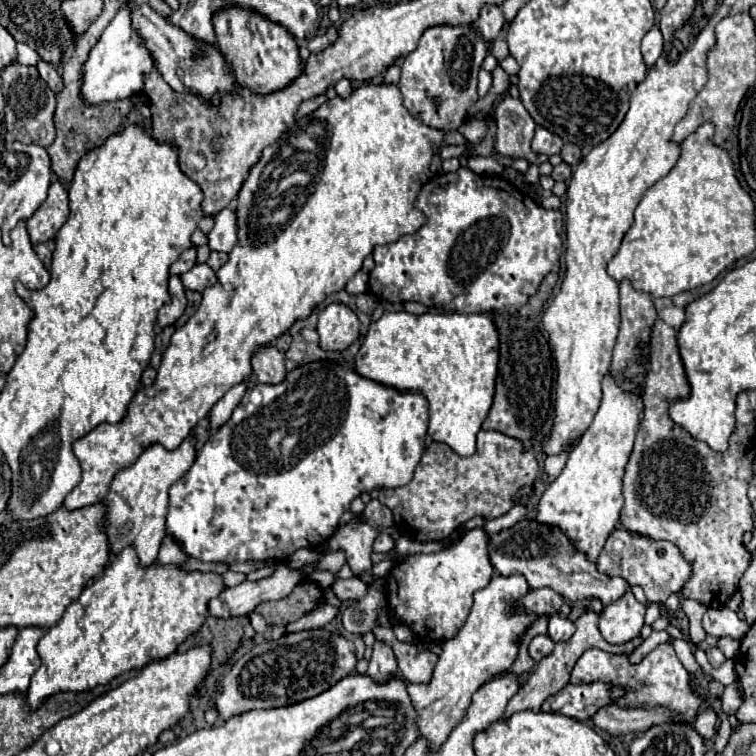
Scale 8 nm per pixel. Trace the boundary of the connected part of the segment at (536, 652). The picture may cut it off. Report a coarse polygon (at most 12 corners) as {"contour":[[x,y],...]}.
{"contour":[[537,635],[529,643],[535,663],[553,653],[555,643],[549,635]]}

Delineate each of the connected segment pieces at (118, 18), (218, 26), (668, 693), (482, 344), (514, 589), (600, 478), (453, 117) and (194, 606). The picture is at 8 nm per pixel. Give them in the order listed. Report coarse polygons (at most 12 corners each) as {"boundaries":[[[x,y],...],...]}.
{"boundaries":[[[121,7],[83,65],[85,105],[143,89],[153,59]],[[253,11],[213,17],[239,87],[275,93],[305,69],[287,29]],[[669,643],[639,665],[587,649],[571,683],[629,687],[623,707],[667,705],[693,723],[701,699]],[[385,313],[355,371],[429,401],[473,455],[499,337],[485,315]],[[493,577],[443,643],[431,681],[407,683],[419,739],[439,749],[471,695],[509,669],[535,617],[529,585]],[[641,397],[601,407],[547,487],[537,523],[593,563],[623,507]],[[473,27],[427,29],[401,65],[403,107],[443,133],[477,103]],[[123,549],[37,643],[29,711],[169,657],[219,575]]]}

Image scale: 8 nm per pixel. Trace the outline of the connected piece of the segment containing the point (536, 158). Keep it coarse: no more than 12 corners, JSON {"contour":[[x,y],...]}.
{"contour":[[517,97],[497,103],[497,155],[547,161],[529,147],[537,125]]}

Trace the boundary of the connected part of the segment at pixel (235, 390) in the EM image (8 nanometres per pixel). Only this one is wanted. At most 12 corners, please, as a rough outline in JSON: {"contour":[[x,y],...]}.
{"contour":[[247,383],[231,387],[209,415],[211,429],[229,421],[247,391]]}

